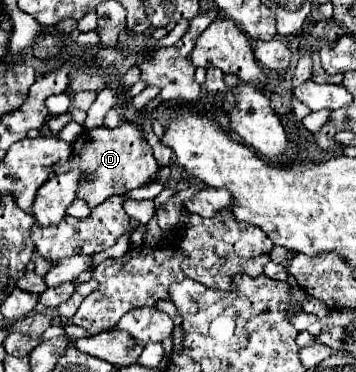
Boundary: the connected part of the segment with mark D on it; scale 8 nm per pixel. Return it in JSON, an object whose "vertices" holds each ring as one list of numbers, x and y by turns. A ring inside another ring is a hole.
{"vertices":[[120,124,114,130,108,128,92,128,84,130,72,144,72,154,68,158,68,164,54,164,54,172,64,172,66,168,80,168,86,182,78,188,78,198,82,198,90,208,96,208,100,202,108,200,116,194,126,194,134,188,140,188,148,182,152,182,158,174,158,162,154,156,148,156,152,148,144,138,144,132,132,124]]}

